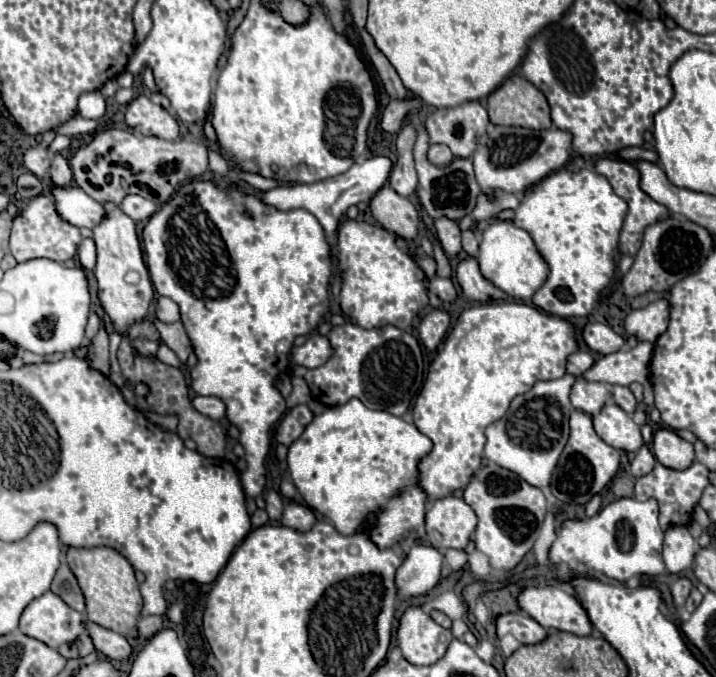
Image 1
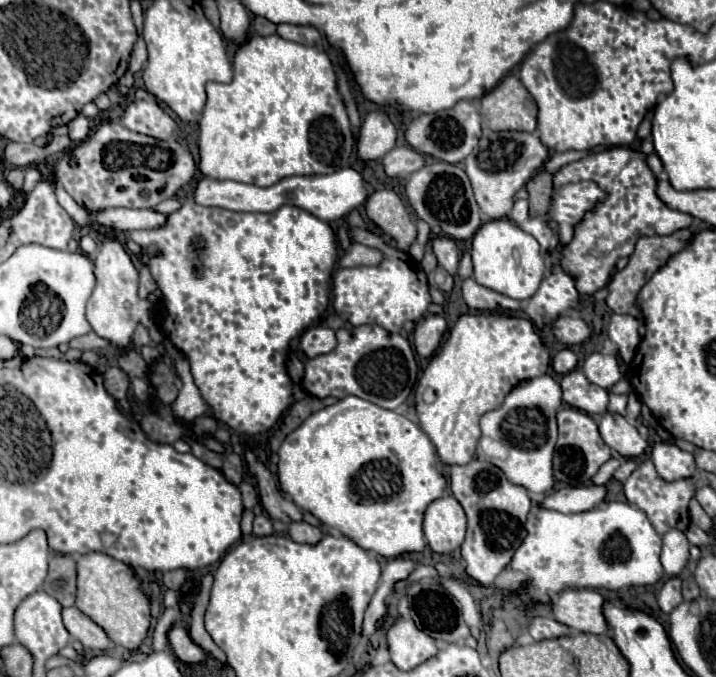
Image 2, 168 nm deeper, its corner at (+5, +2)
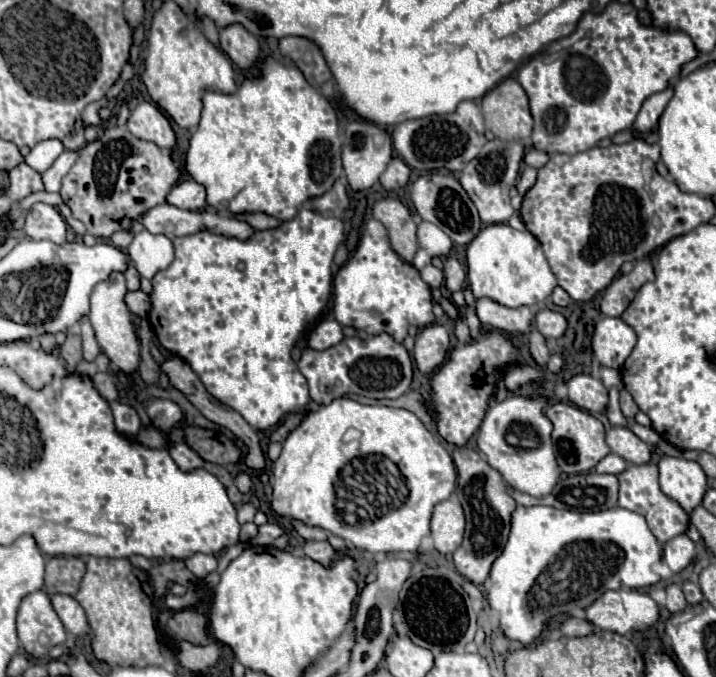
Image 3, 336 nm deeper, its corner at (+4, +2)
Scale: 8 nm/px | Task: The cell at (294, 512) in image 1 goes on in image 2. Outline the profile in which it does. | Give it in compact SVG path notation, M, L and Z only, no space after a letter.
M291 522L287 528L287 534L293 542L299 542L299 544L317 544L323 538L323 532L307 522Z

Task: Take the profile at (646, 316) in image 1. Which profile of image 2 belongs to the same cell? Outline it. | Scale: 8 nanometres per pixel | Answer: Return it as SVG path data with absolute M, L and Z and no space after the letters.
M613 314L607 326L607 336L613 344L617 344L617 352L619 358L629 364L639 342L641 342L641 334L639 334L639 326L641 322L629 314Z

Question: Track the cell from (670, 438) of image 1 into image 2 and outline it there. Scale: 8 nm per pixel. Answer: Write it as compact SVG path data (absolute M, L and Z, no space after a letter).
M655 444L651 452L651 460L659 472L659 476L667 482L693 478L697 476L697 466L693 454L679 450L675 444Z

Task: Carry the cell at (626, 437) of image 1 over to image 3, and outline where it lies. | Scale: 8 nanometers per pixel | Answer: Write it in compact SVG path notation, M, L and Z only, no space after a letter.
M612 426L606 432L606 444L612 452L622 456L630 464L646 464L650 460L650 448L630 428Z

